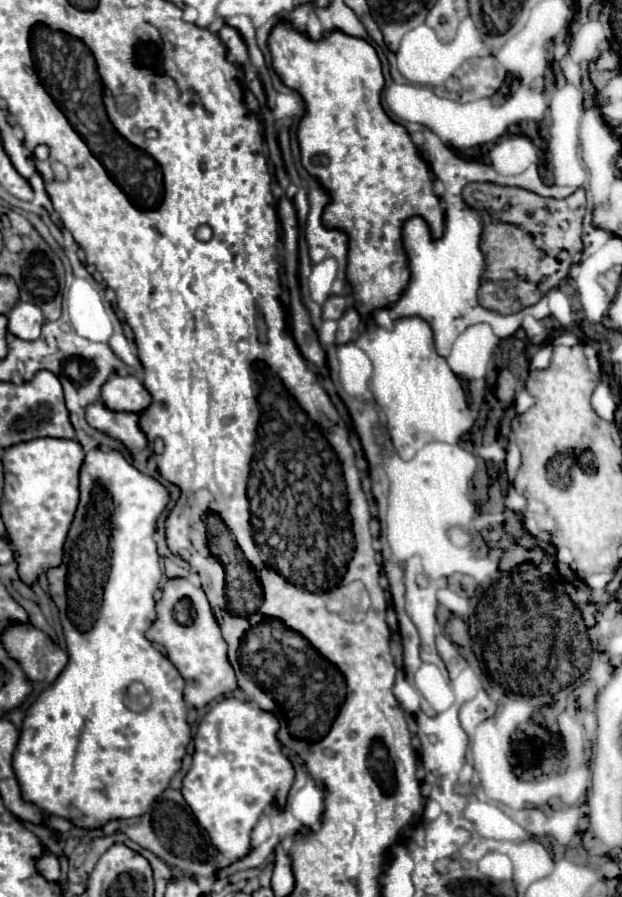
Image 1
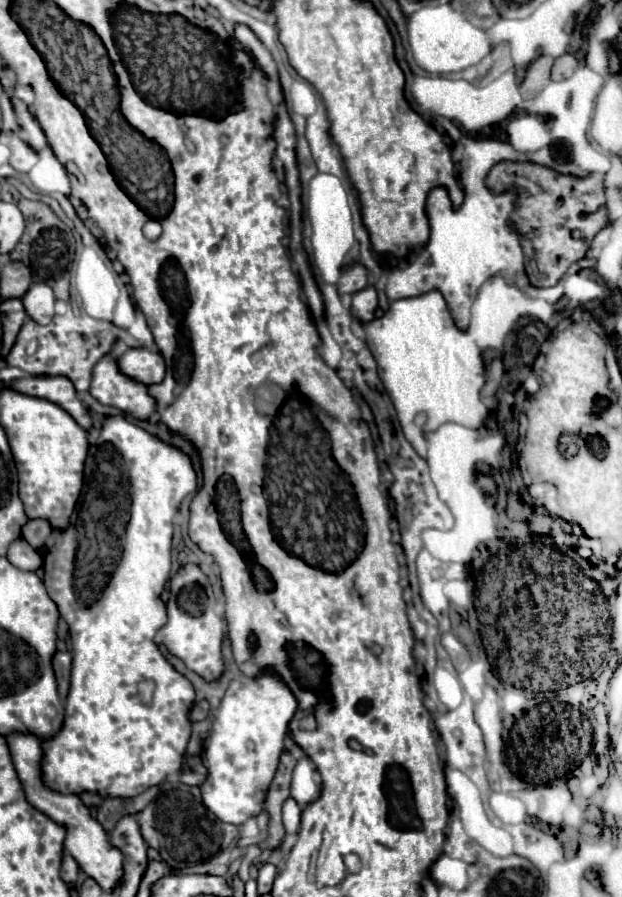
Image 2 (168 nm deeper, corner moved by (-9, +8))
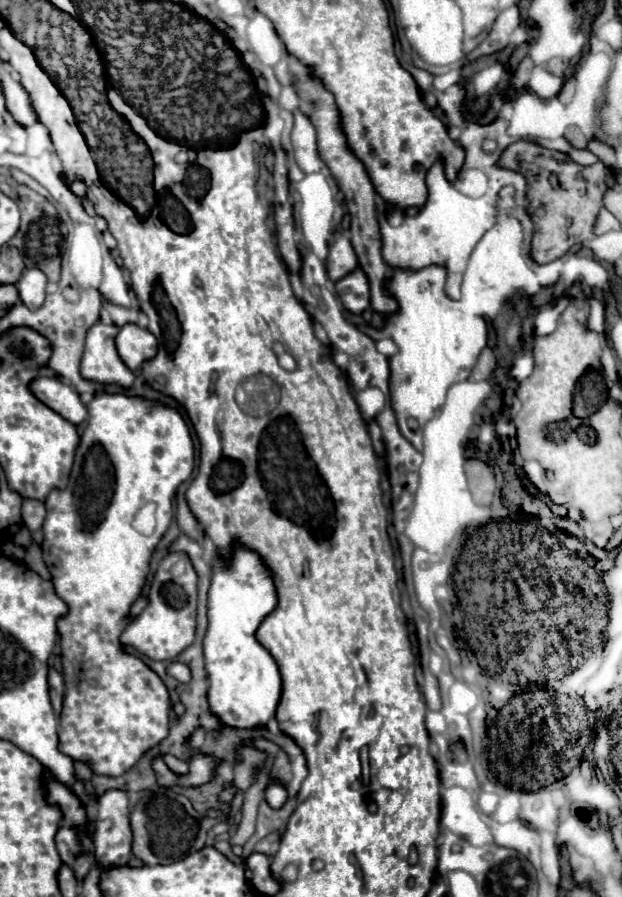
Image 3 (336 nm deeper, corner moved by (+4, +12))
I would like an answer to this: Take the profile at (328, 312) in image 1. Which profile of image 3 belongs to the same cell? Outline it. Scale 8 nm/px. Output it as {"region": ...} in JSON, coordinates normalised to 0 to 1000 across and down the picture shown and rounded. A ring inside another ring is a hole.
{"region":[[[543,262],[531,271],[531,282],[527,282],[527,289],[524,289],[527,311],[547,313],[559,304],[572,302],[572,298],[576,298],[576,289],[572,289],[572,282],[563,273],[563,266],[553,264],[553,262]]]}

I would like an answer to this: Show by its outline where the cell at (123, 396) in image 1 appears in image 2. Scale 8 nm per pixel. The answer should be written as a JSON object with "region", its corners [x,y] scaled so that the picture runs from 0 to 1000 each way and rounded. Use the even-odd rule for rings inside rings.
{"region":[[[204,389],[191,400],[195,414],[207,416],[217,425],[233,425],[233,429],[259,427],[265,420],[265,400],[256,391],[240,389]]]}

